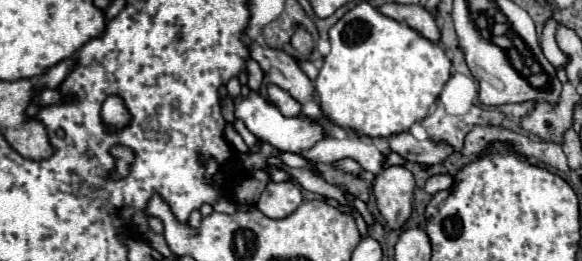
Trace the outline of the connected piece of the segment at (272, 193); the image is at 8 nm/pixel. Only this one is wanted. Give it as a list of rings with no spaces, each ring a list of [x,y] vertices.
[[[292,181],[288,183],[268,183],[260,195],[256,207],[270,219],[284,219],[302,203],[300,187]]]

